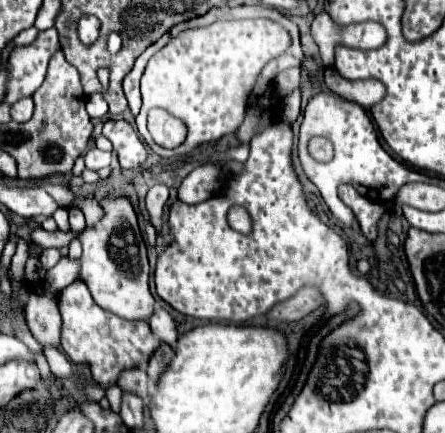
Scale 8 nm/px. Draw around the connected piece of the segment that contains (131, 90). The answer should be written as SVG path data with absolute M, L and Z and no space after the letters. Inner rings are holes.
M167 32L161 40L157 40L155 44L151 44L151 46L135 60L133 70L131 70L131 72L125 76L125 80L123 80L123 92L125 92L127 100L129 100L129 109L134 117L137 116L141 108L140 79L143 70L145 70L145 66L147 66L147 60L149 60L157 50L161 50L171 38L173 38L171 32Z

